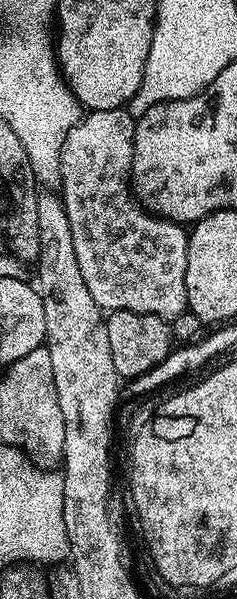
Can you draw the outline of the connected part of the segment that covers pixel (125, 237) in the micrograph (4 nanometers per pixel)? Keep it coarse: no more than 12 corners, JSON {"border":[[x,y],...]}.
{"border":[[85,112],[58,192],[102,311],[185,312],[188,233],[130,184],[136,118]]}

